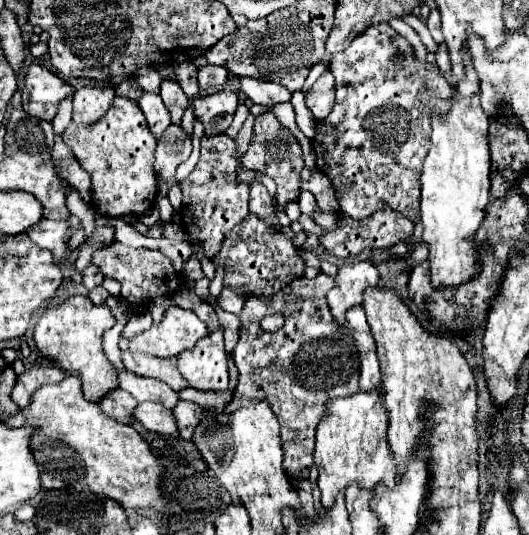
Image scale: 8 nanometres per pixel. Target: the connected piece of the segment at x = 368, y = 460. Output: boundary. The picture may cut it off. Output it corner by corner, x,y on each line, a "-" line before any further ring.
377,389
373,391
359,391
351,397
337,397
329,399
325,403
325,413
321,421
317,423
317,433
315,433
315,465
319,471
317,485
321,489
321,503
323,507
331,507
335,503
335,497
341,489
345,489
351,481
359,481
361,487
373,489
377,483
385,483
387,487
395,485
395,461
393,461
393,451
387,441
387,427
389,427
389,411
383,405
383,397

